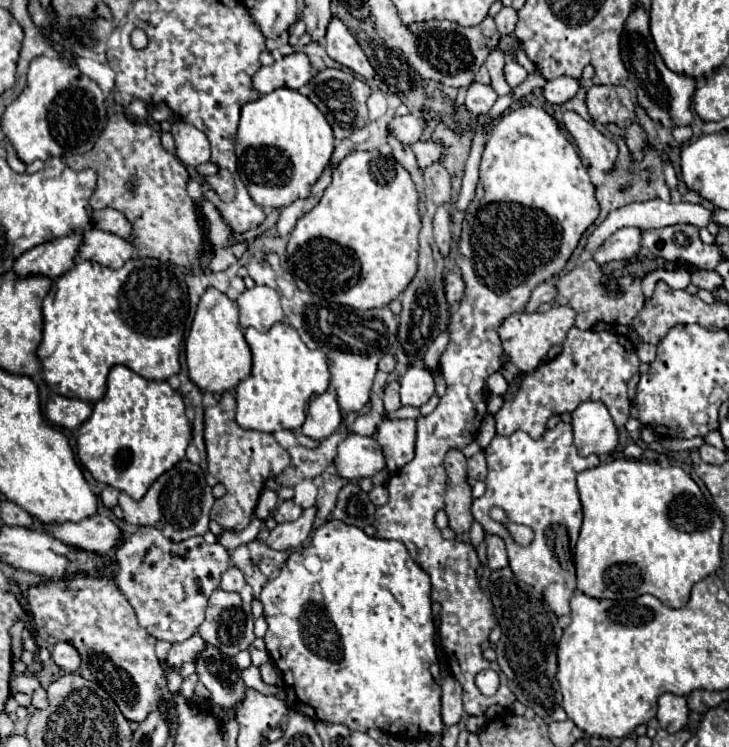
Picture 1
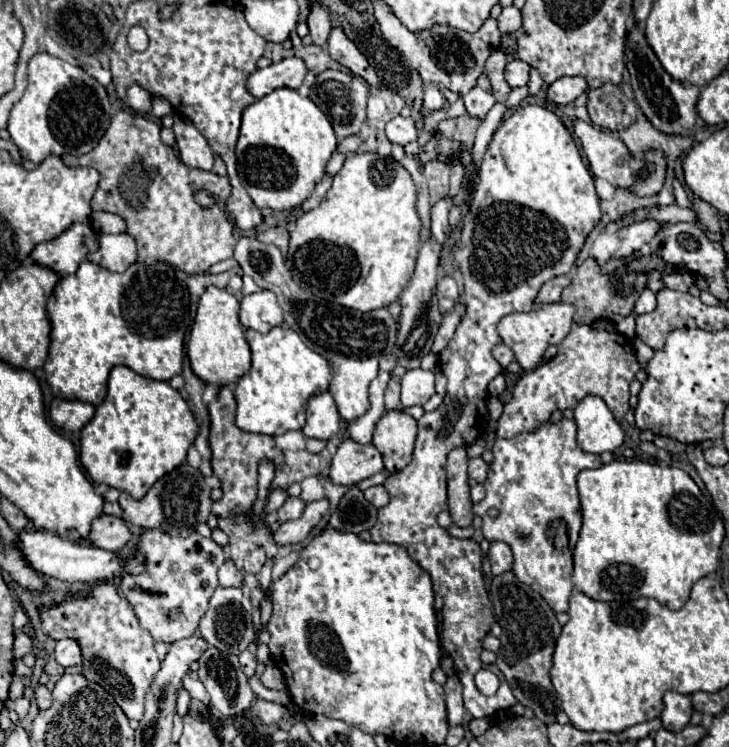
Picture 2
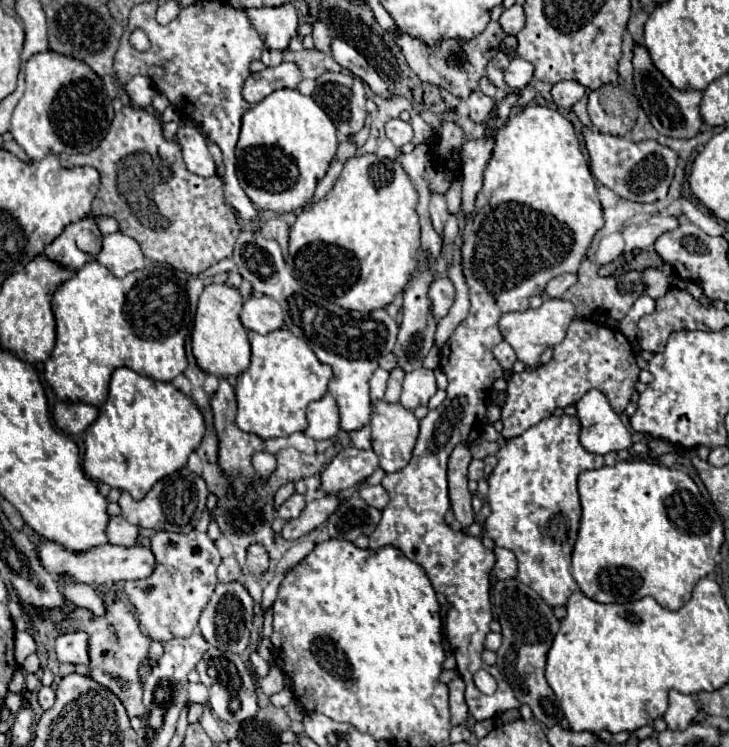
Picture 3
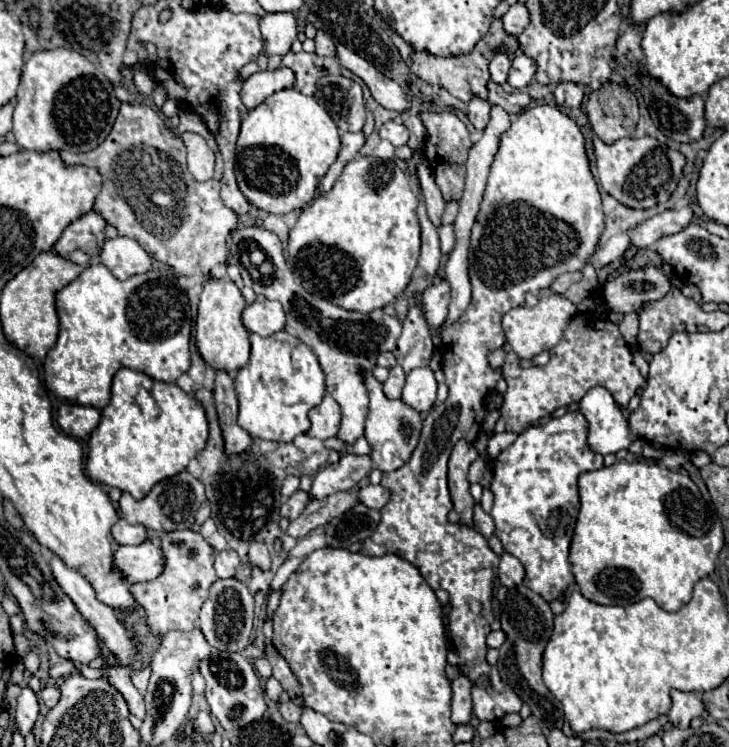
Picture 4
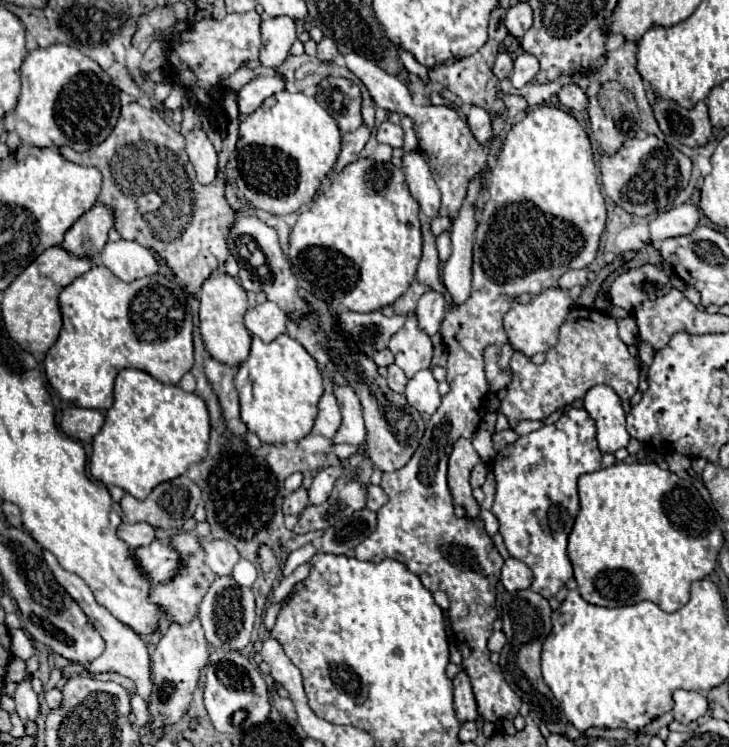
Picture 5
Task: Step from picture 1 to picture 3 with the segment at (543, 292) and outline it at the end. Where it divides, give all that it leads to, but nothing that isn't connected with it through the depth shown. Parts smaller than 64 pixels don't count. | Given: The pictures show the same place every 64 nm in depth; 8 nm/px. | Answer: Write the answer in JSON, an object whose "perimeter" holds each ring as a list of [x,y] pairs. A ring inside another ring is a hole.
{"perimeter":[[[560,274],[560,276],[556,276],[554,280],[550,280],[548,282],[548,286],[546,286],[546,294],[550,296],[550,298],[562,298],[562,294],[572,286],[572,284],[576,284],[576,274]]]}

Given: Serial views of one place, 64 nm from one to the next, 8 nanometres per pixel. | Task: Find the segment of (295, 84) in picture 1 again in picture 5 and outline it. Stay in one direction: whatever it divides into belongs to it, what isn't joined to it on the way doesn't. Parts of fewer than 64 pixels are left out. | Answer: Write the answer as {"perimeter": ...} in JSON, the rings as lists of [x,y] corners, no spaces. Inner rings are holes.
{"perimeter":[[[256,76],[238,92],[238,110],[242,116],[252,114],[268,96],[284,90],[282,76]]]}

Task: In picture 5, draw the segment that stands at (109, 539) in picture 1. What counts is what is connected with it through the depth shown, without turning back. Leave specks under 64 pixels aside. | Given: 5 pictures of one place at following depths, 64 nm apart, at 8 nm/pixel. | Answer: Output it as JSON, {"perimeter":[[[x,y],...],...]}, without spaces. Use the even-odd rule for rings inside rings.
{"perimeter":[[[122,522],[118,528],[118,536],[132,548],[140,548],[140,546],[148,546],[150,542],[156,540],[156,528],[144,522]]]}

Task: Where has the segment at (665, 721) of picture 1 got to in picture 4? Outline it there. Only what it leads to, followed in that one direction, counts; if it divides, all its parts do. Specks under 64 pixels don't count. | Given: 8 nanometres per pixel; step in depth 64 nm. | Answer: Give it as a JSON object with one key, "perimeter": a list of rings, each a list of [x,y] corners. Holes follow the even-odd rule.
{"perimeter":[[[672,690],[670,696],[672,696],[672,708],[668,712],[668,718],[676,728],[688,728],[692,718],[704,716],[706,708],[702,698],[696,692]]]}

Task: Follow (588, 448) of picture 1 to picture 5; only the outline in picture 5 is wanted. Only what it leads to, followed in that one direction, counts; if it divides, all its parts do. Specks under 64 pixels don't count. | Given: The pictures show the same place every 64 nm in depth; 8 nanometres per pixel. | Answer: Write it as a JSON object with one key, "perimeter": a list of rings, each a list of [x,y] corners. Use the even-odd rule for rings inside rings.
{"perimeter":[[[598,384],[590,388],[584,396],[584,408],[596,422],[598,446],[602,452],[614,454],[628,446],[630,436],[626,432],[626,412],[620,396],[610,386]]]}

